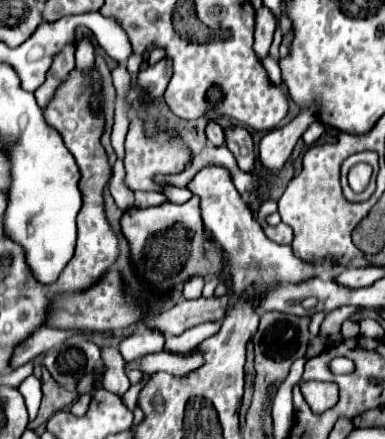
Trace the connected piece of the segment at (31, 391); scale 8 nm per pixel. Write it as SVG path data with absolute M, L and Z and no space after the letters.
M33 374L27 376L27 378L21 382L19 392L21 392L23 398L25 398L25 404L27 404L27 410L29 410L29 420L33 420L33 418L37 416L39 402L41 402L41 382L39 382L39 378L35 378Z

